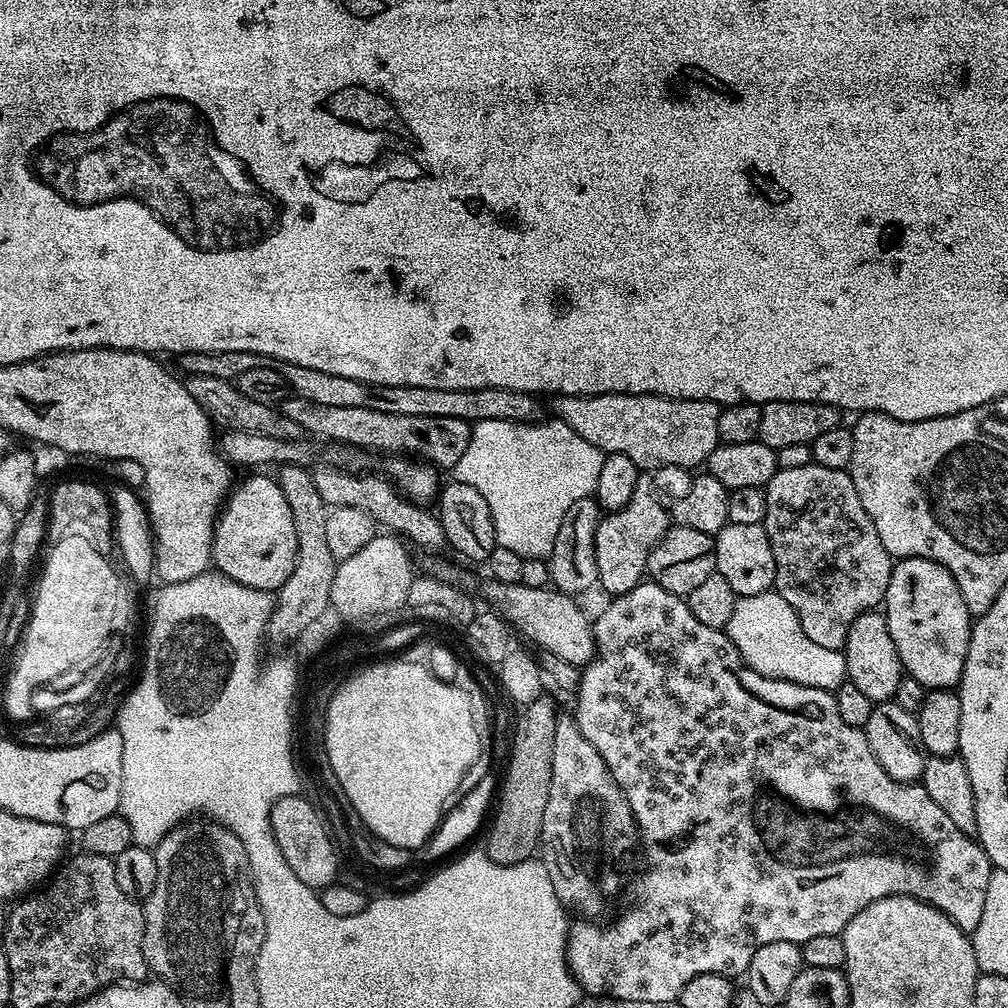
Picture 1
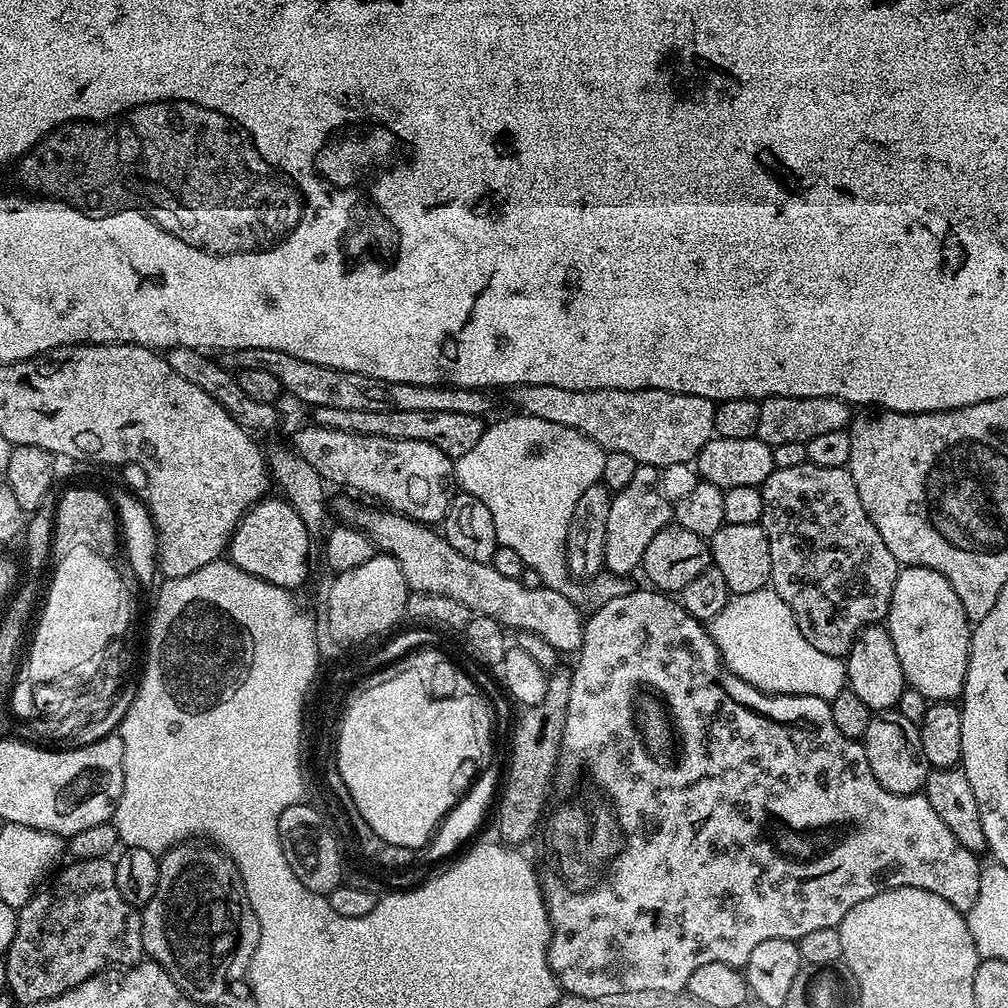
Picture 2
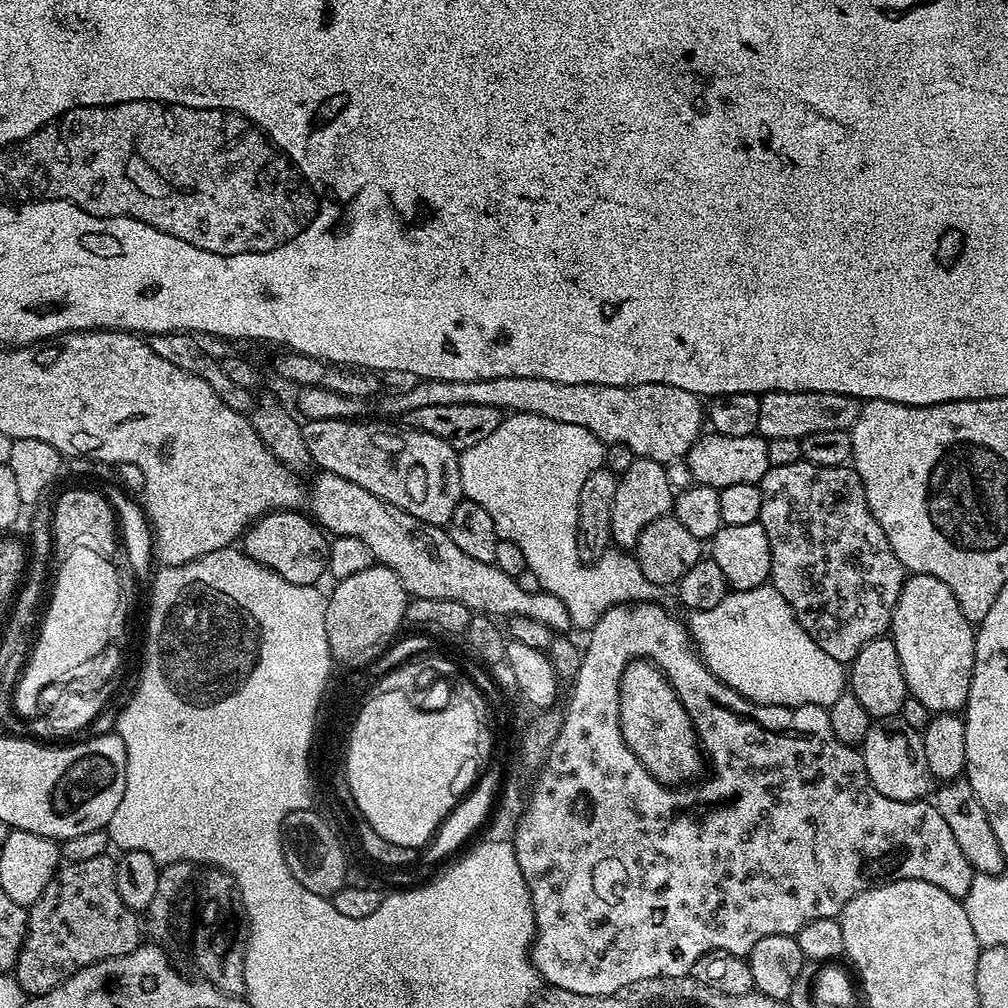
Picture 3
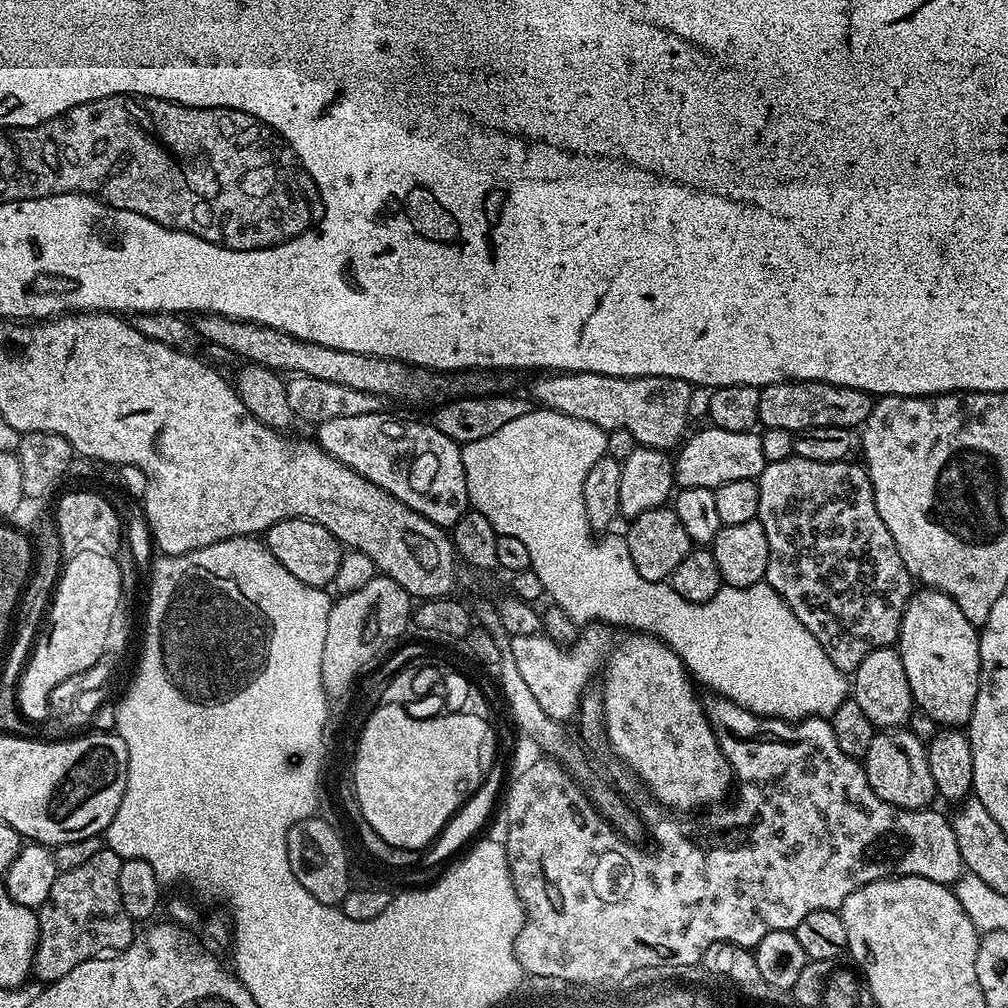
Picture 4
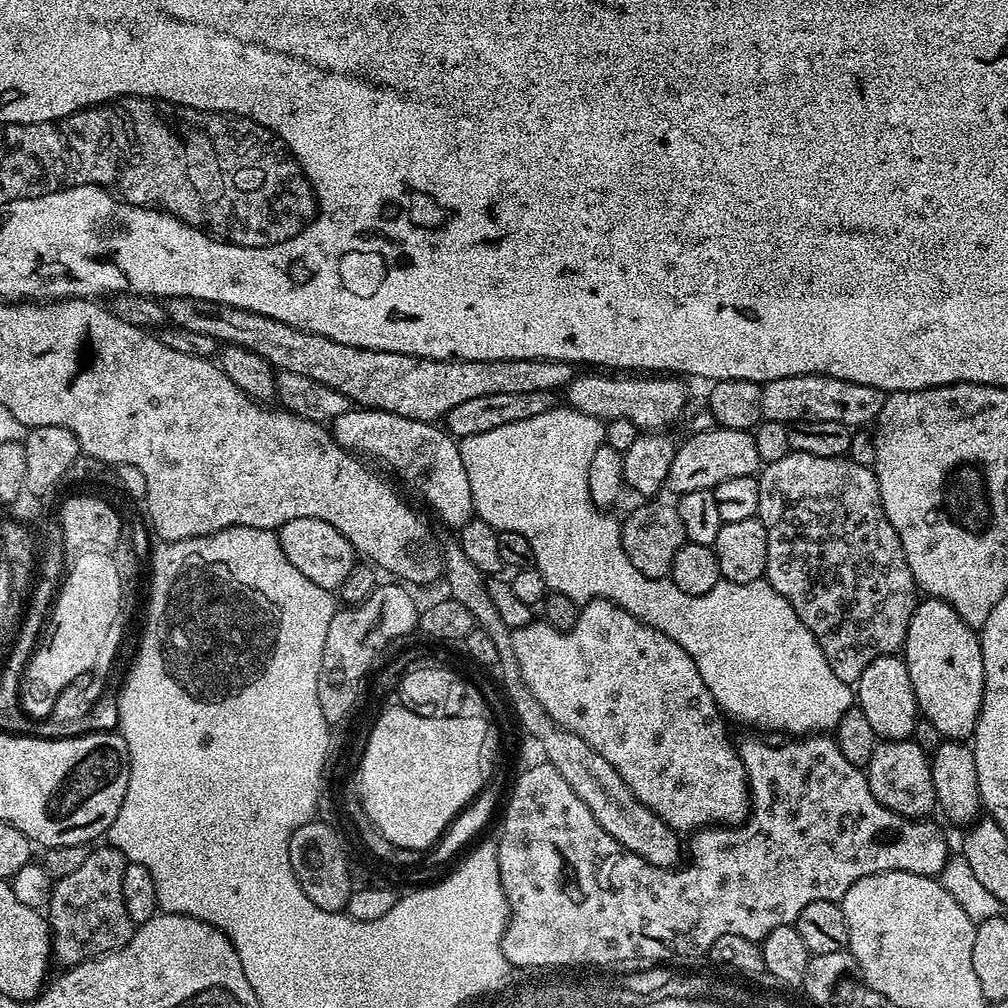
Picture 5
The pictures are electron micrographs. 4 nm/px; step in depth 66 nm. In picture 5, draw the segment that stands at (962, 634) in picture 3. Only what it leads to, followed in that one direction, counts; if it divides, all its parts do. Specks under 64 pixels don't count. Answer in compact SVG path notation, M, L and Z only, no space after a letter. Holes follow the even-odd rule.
M921 599L906 630L902 659L910 674L910 686L914 686L919 715L928 720L944 740L967 741L976 730L984 693L977 629L971 628L946 602Z

